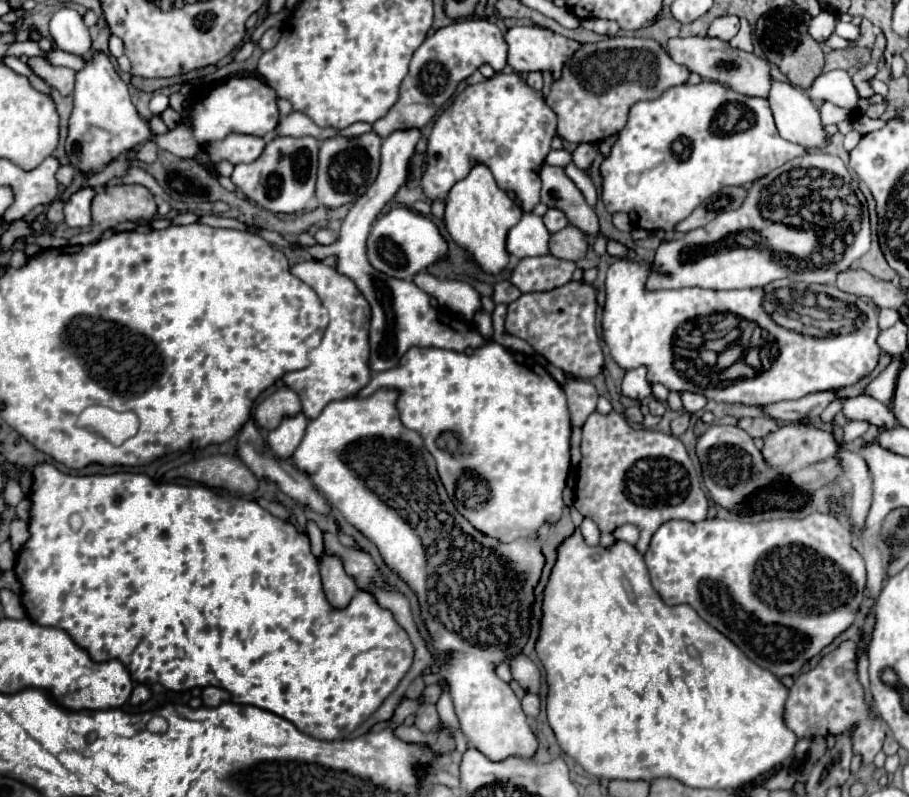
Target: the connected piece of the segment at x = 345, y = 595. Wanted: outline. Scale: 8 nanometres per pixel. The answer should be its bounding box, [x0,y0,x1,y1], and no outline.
[320,551,358,607]

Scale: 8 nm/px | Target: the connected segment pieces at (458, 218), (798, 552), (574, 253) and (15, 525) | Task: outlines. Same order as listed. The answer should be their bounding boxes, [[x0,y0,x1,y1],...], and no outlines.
[[444,163,522,273],[644,513,866,677],[550,225,588,261],[10,519,30,553]]

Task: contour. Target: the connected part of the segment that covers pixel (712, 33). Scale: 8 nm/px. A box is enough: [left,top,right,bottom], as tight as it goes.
[708,15,740,41]

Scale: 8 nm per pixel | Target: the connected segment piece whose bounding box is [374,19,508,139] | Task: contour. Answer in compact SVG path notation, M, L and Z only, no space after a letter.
M462 19L434 31L424 39L424 43L414 53L410 73L406 75L400 87L400 99L382 119L374 123L374 131L382 139L386 139L394 131L426 127L436 115L436 111L450 101L458 83L470 77L482 63L490 63L494 71L504 69L506 49L508 47L500 29L484 19Z

